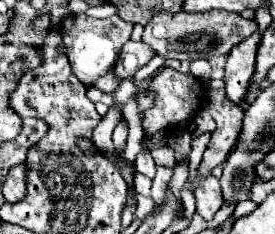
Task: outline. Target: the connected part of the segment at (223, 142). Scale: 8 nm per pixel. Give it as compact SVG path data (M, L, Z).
M224 89L220 91L210 91L208 93L208 103L206 103L208 113L212 115L212 119L216 121L216 129L212 131L212 139L208 143L208 149L202 157L202 163L196 171L196 177L188 177L190 189L194 191L208 175L212 175L212 169L218 167L220 163L226 161L230 147L236 145L238 135L242 131L242 119L244 119L244 111L236 105L232 105L232 101L226 99Z

